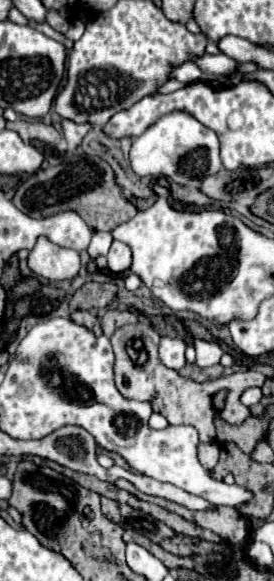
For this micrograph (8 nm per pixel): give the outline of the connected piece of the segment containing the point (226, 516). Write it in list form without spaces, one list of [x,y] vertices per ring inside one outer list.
[[[117,479],[115,485],[119,489],[125,489],[129,493],[135,493],[139,499],[145,499],[145,501],[151,501],[151,503],[157,503],[181,517],[185,517],[187,521],[193,521],[205,529],[211,529],[213,533],[217,533],[223,541],[227,543],[233,543],[233,545],[239,545],[245,535],[247,535],[247,529],[245,529],[245,523],[247,519],[243,515],[237,513],[237,509],[233,507],[209,507],[205,511],[189,511],[187,507],[179,505],[179,503],[173,503],[173,501],[167,501],[167,499],[161,499],[161,497],[151,497],[151,495],[145,495],[145,493],[139,493],[133,489],[133,485],[125,479]]]

